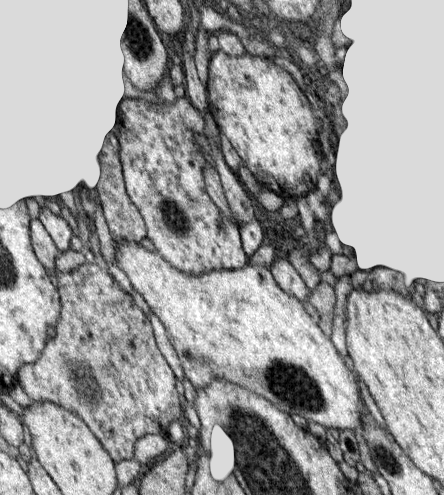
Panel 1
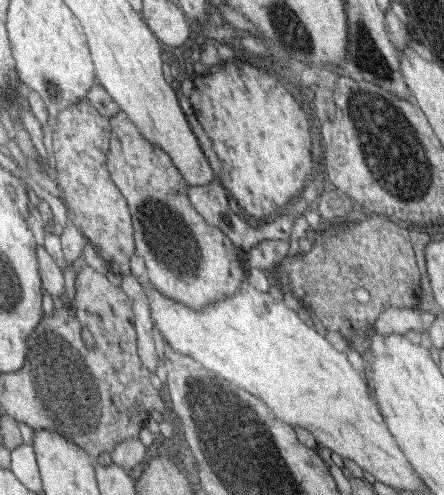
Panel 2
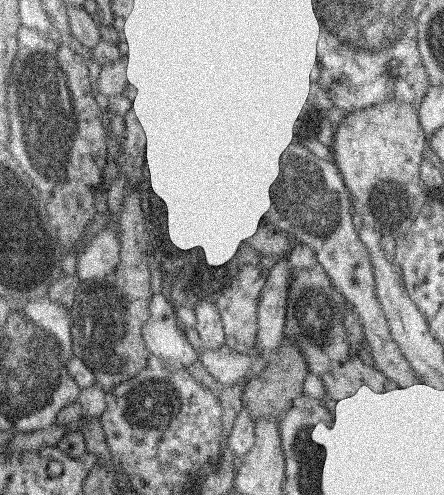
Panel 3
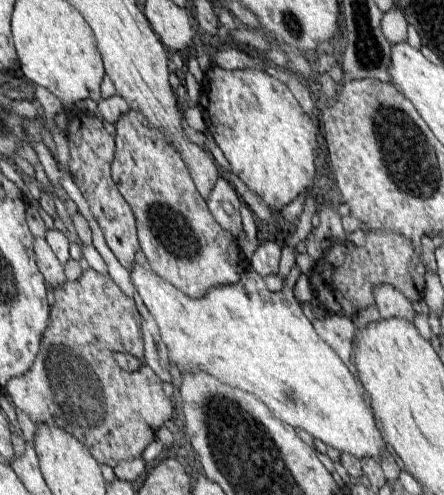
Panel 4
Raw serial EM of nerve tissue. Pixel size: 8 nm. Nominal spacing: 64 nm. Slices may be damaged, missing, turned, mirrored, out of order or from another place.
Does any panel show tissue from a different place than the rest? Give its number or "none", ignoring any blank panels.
3

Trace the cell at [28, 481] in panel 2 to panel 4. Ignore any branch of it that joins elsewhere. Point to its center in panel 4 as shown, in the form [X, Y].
[28, 468]

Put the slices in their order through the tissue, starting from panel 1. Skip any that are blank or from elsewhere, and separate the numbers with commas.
1, 4, 2

